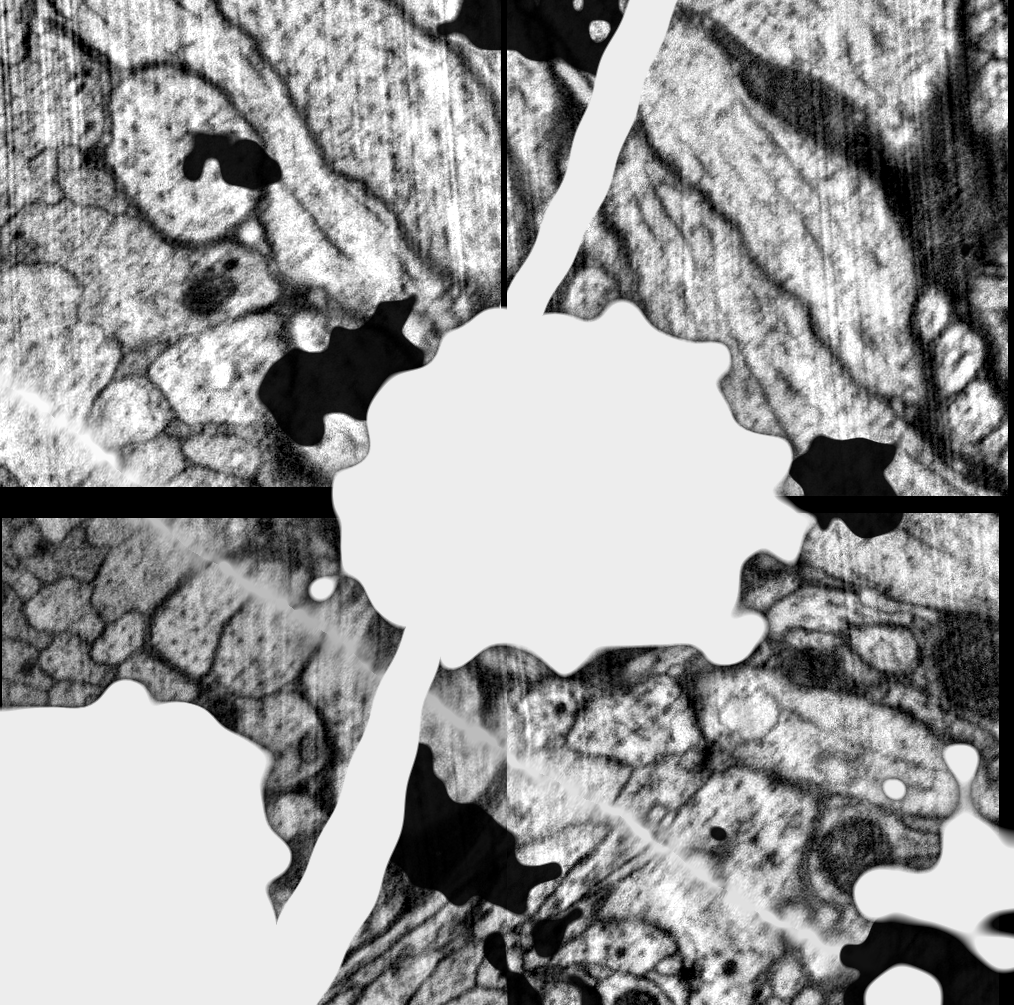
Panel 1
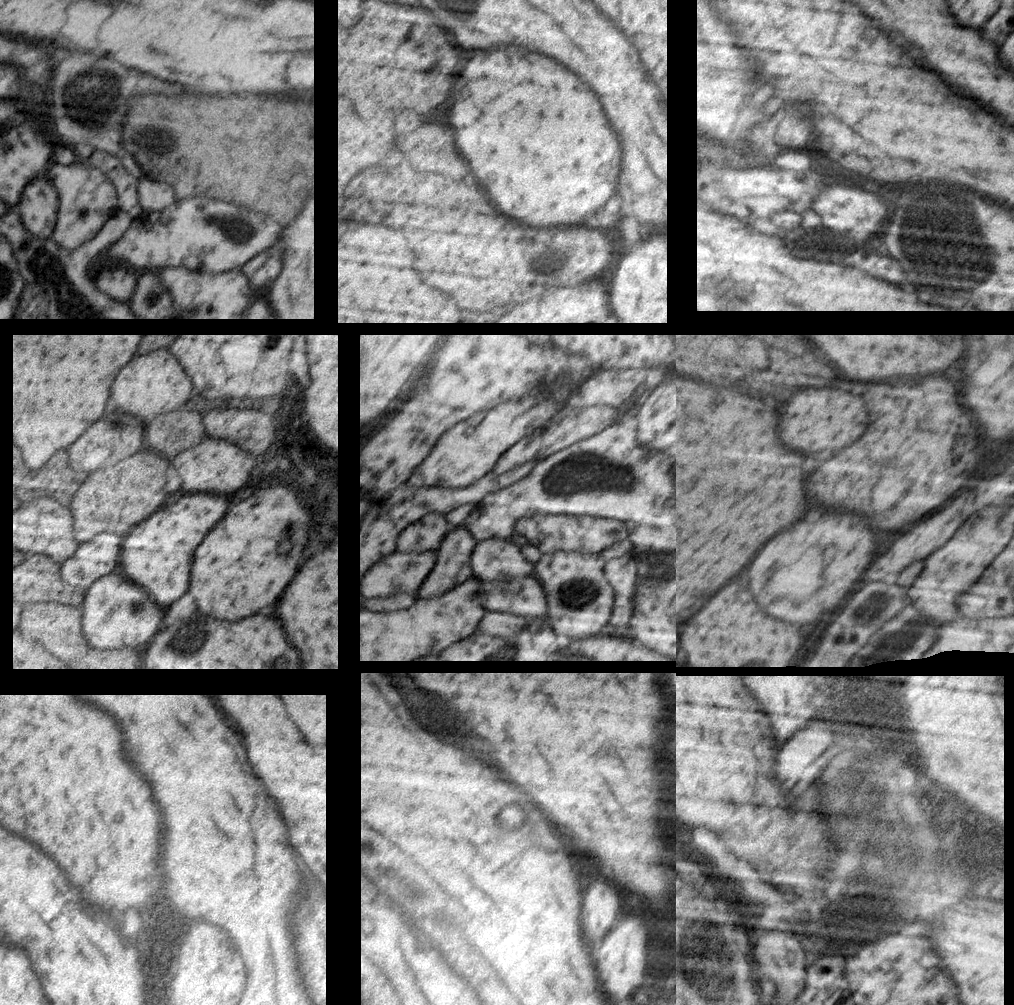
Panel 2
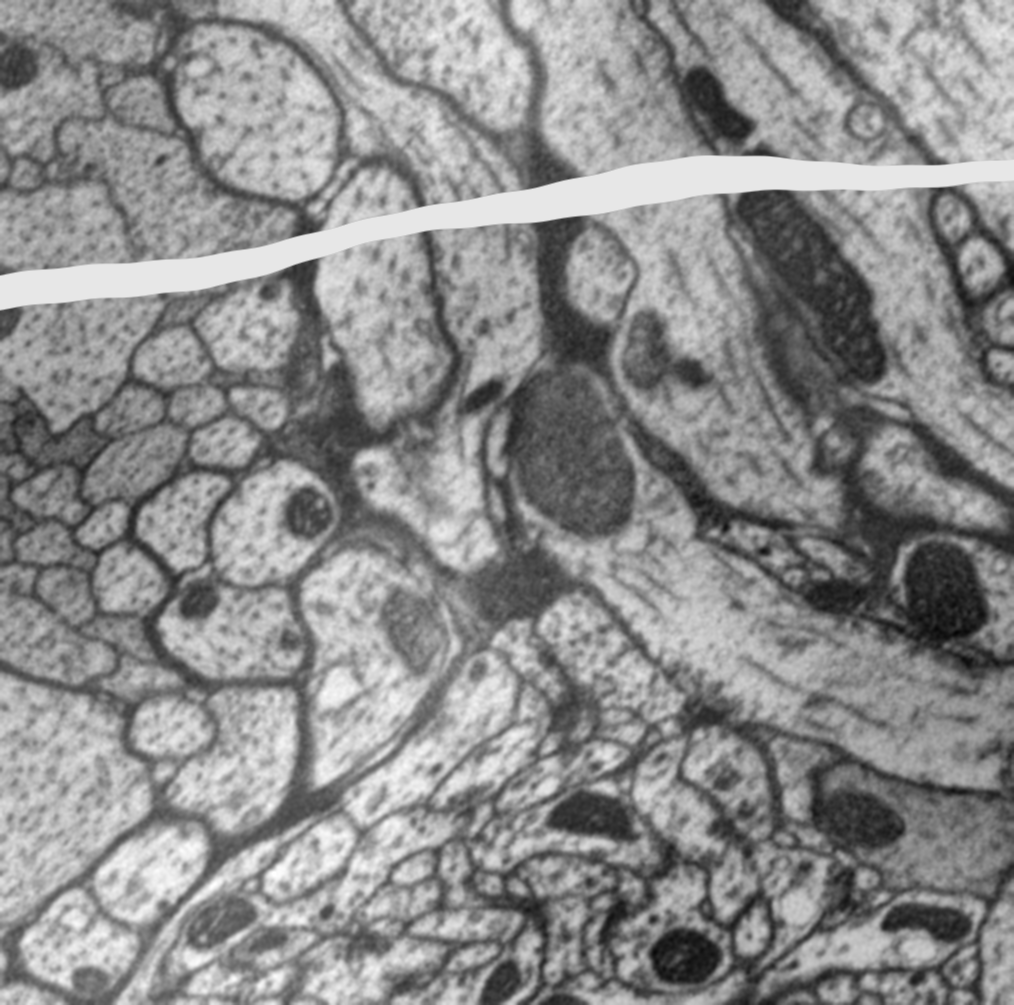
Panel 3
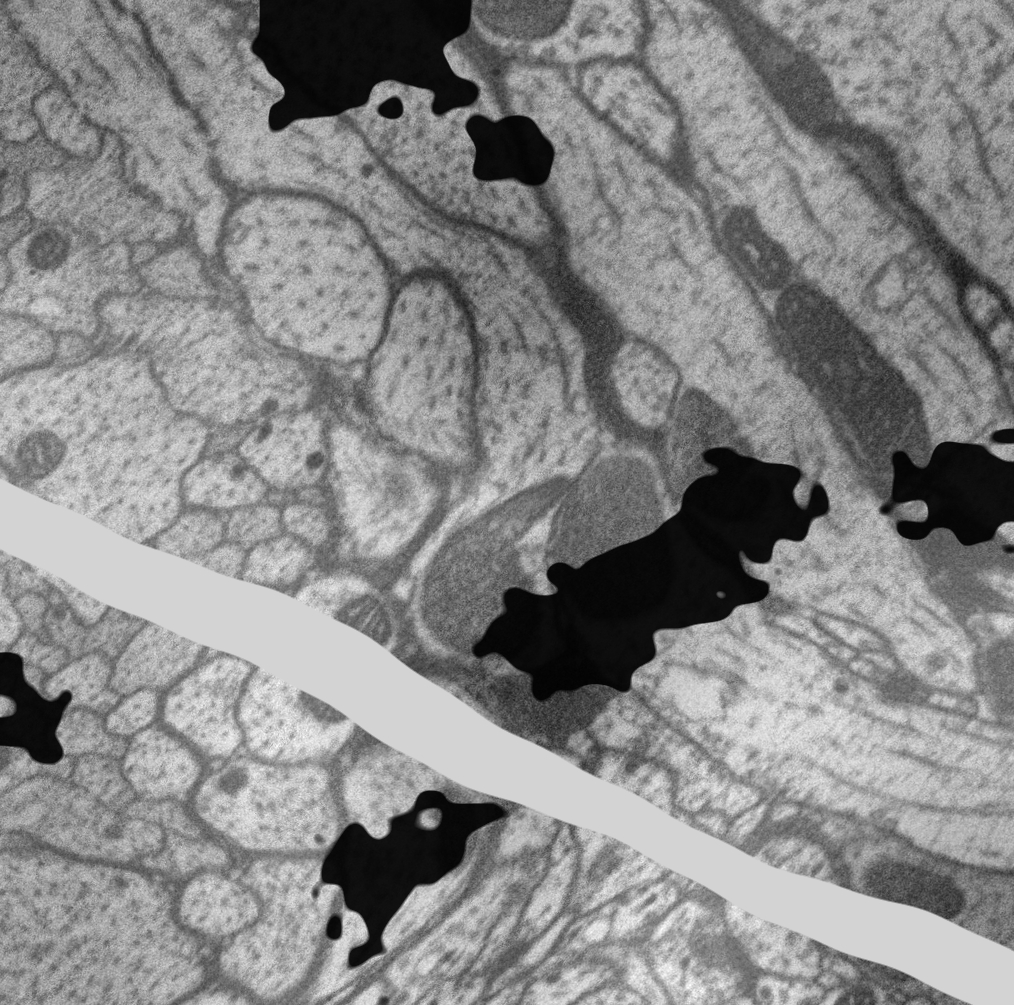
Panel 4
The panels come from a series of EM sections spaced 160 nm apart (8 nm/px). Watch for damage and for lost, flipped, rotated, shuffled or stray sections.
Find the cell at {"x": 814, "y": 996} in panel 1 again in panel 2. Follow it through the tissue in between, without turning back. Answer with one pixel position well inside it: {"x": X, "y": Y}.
{"x": 76, "y": 306}

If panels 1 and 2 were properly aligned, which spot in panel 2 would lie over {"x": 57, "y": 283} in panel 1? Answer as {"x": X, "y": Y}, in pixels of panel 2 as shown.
{"x": 402, "y": 245}

